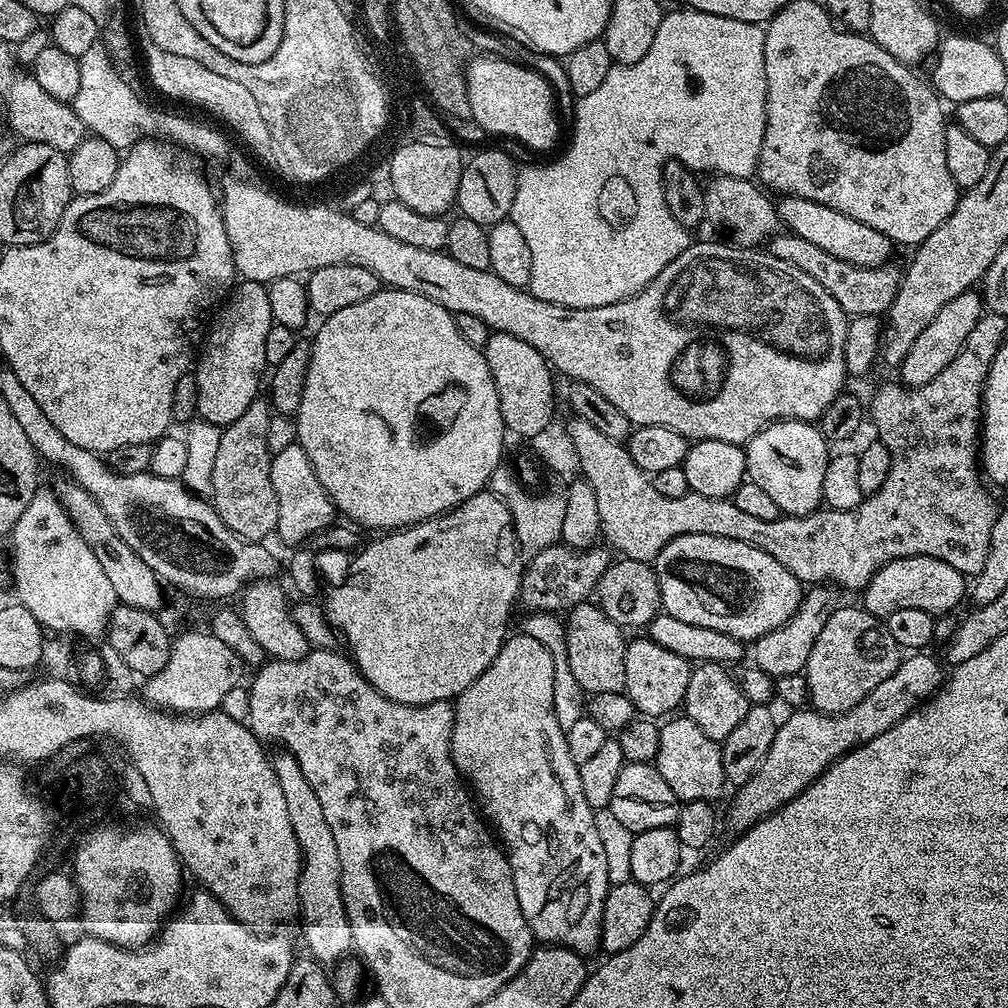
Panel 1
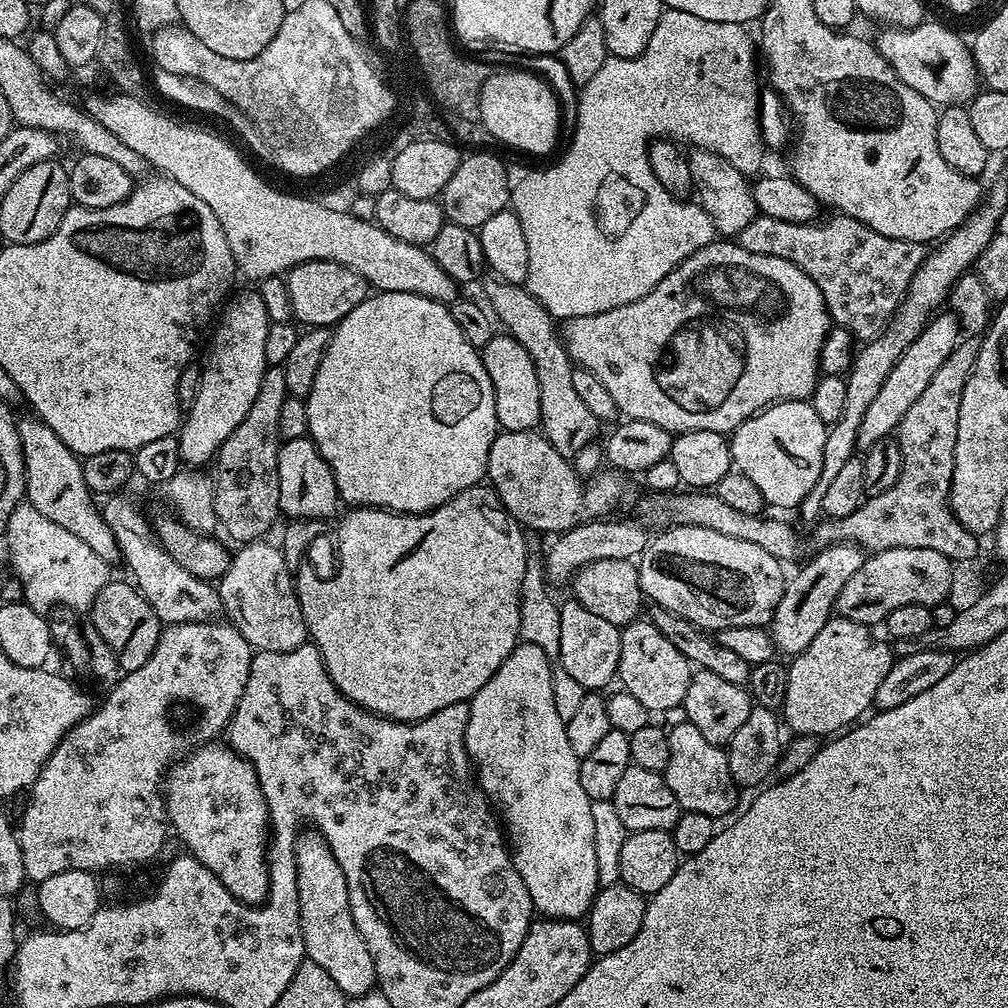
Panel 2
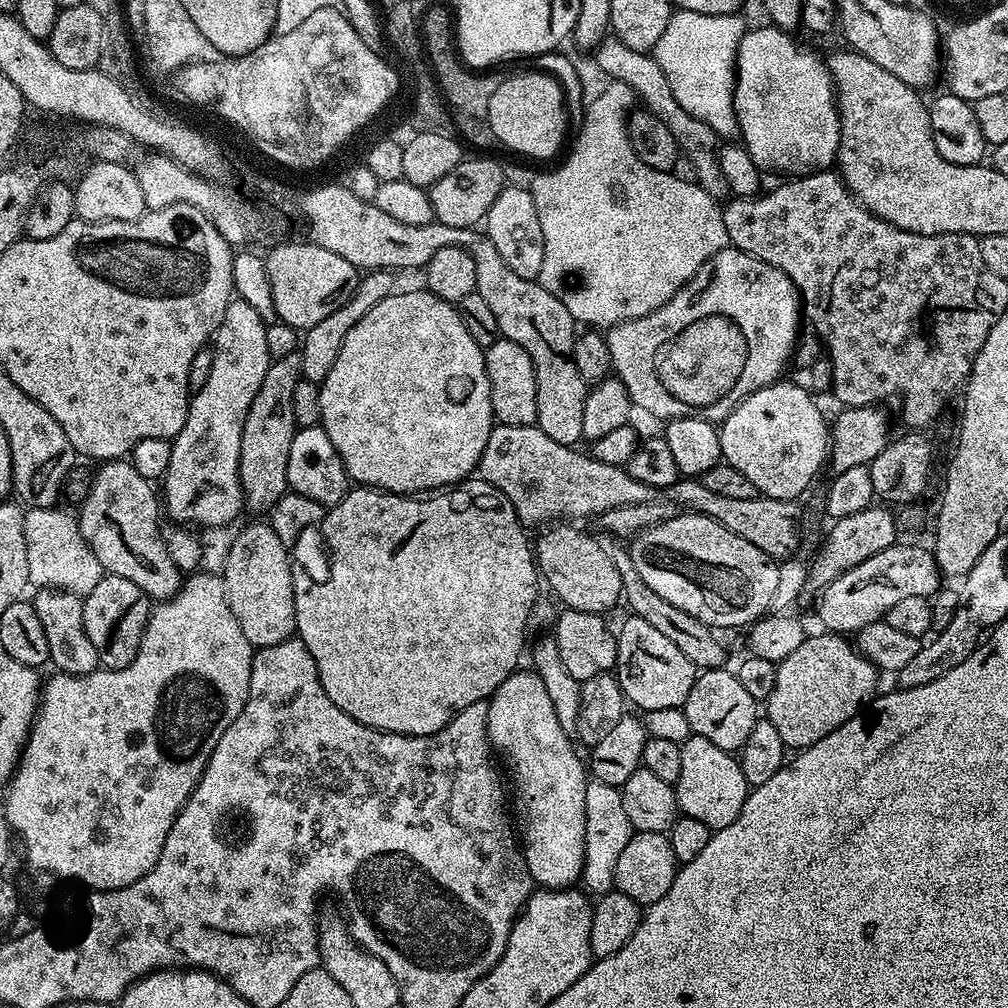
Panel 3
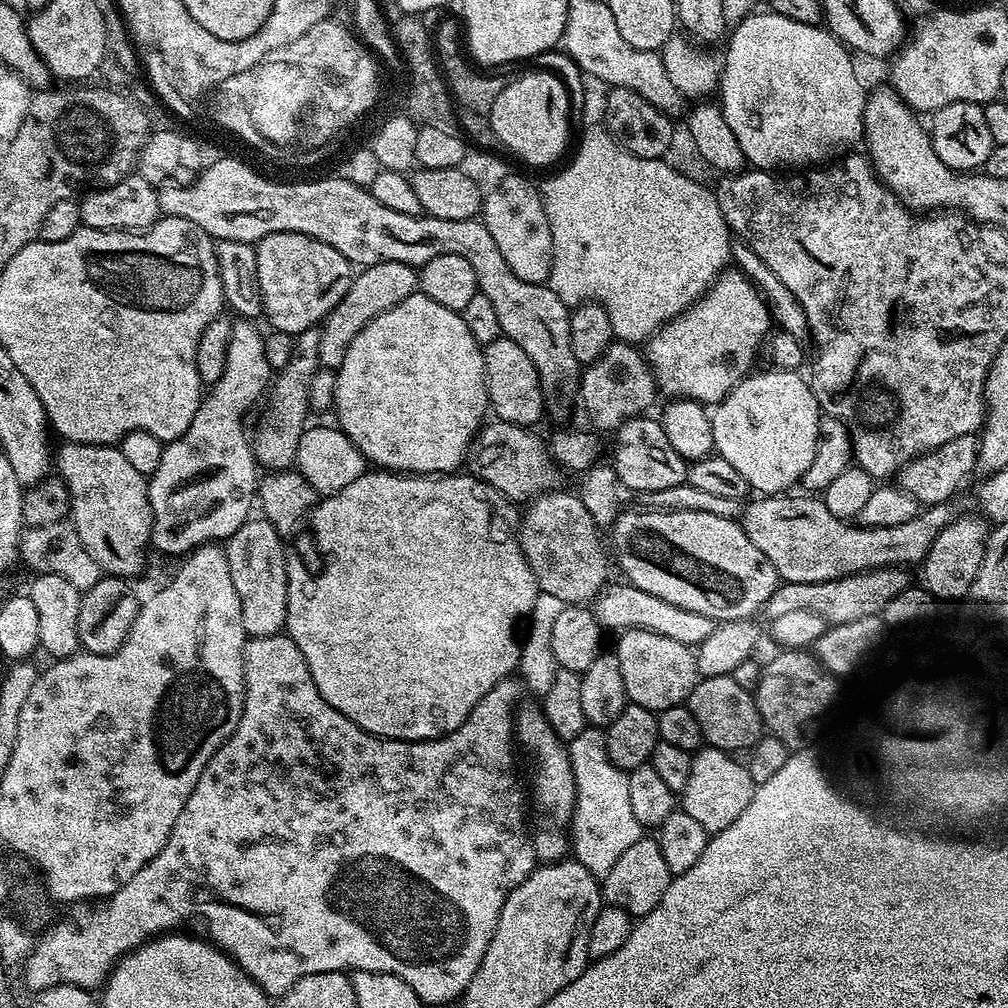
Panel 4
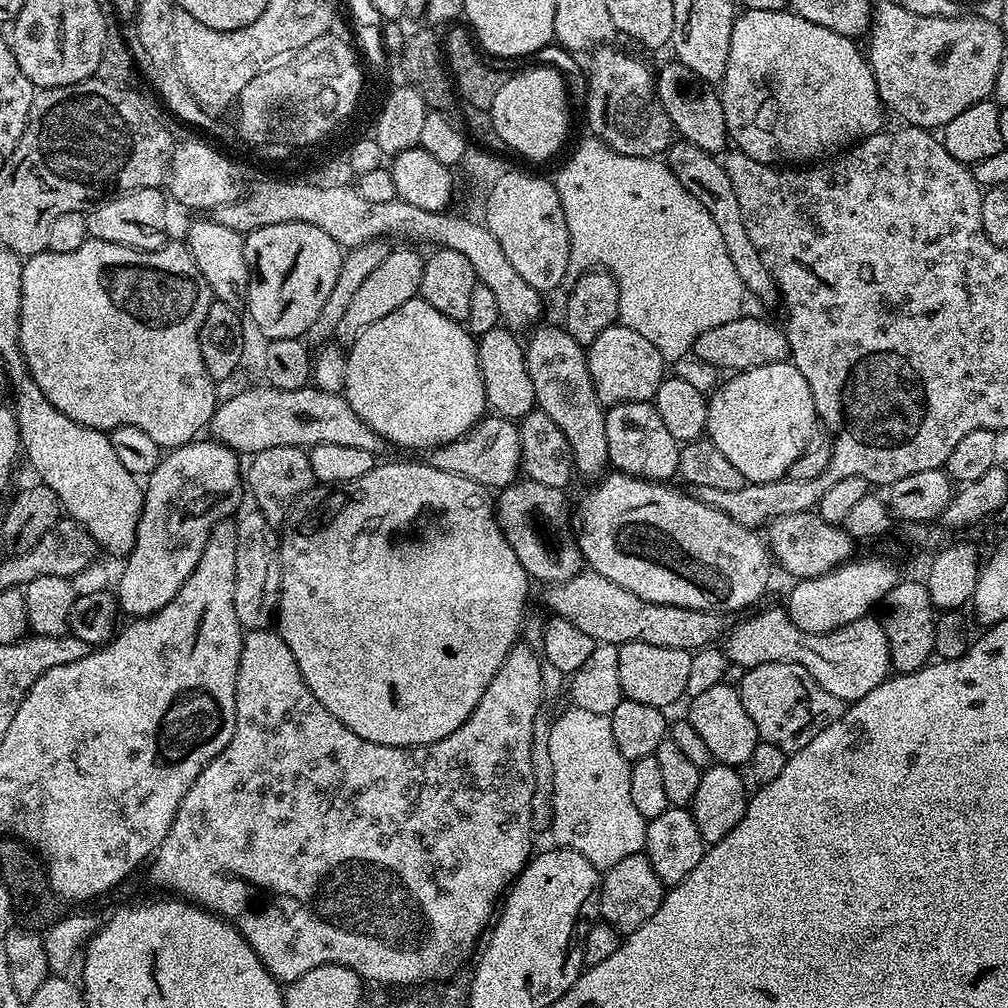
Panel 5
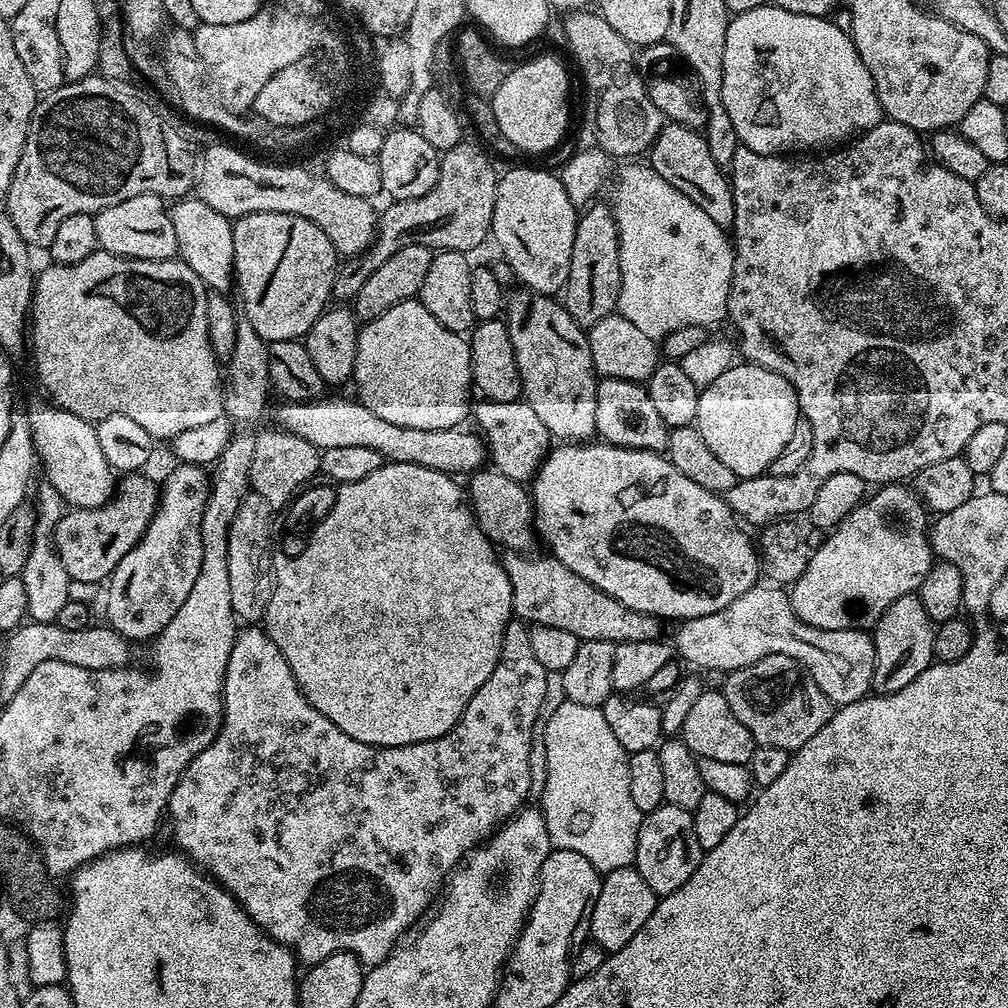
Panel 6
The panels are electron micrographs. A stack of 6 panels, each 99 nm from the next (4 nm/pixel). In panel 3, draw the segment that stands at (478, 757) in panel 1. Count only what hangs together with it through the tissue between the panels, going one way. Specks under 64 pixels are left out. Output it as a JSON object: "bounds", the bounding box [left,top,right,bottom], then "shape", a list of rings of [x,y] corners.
{"bounds":[488,671,590,890],"shape":[[[524,671],[512,672],[510,678],[506,678],[506,682],[502,682],[502,686],[498,686],[498,690],[488,700],[488,742],[499,755],[500,752],[504,755],[504,760],[512,771],[510,792],[514,797],[514,820],[522,841],[524,861],[533,881],[544,890],[568,890],[575,885],[572,883],[580,880],[584,865],[586,786],[590,776],[585,761],[583,764],[576,753],[577,745],[573,737],[558,722],[542,678],[535,671]]]}

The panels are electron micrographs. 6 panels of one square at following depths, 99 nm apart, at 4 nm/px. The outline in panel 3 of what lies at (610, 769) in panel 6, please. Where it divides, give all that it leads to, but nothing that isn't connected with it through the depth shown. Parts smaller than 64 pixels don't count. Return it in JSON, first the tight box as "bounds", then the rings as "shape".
{"bounds":[580,778,633,898],"shape":[[[595,778],[589,779],[586,786],[584,865],[580,875],[585,893],[599,898],[615,889],[614,866],[618,866],[618,857],[622,854],[622,849],[626,847],[626,842],[630,842],[633,831],[630,818],[626,818],[626,809],[622,807],[620,788],[603,784]]]}

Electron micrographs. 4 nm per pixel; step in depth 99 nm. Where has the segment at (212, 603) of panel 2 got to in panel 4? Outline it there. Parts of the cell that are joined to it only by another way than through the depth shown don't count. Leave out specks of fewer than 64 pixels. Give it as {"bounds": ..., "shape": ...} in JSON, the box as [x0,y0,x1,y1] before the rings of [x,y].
{"bounds":[54,443,152,578],"shape":[[[61,443],[54,456],[54,468],[66,482],[72,499],[70,523],[76,529],[86,554],[98,562],[101,573],[112,578],[133,578],[144,568],[144,555],[150,552],[152,538],[152,511],[148,501],[148,480],[121,454],[119,447],[111,444]]]}

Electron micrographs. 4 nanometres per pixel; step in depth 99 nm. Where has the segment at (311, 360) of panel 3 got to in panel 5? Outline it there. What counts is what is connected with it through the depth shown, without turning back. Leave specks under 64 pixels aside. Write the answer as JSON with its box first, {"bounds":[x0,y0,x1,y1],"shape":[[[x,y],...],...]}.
{"bounds":[335,246,425,346],"shape":[[[396,246],[388,253],[388,257],[370,275],[362,287],[354,294],[350,301],[350,307],[345,310],[344,315],[336,327],[335,339],[341,345],[351,346],[369,326],[374,326],[378,318],[386,318],[386,314],[394,314],[406,302],[417,299],[422,286],[422,270],[424,269],[425,257],[419,256],[412,246]]]}

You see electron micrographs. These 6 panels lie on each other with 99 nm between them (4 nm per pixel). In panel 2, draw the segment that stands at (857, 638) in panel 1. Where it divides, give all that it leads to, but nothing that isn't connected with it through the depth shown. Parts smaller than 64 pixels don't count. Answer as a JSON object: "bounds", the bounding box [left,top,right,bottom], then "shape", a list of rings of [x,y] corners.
{"bounds":[782,614,894,738],"shape":[[[836,614],[826,622],[826,626],[822,626],[821,632],[816,635],[814,642],[810,642],[810,646],[806,646],[806,650],[791,657],[782,720],[787,727],[789,724],[793,728],[796,736],[828,738],[839,734],[855,725],[873,707],[878,686],[882,686],[882,678],[886,678],[886,674],[892,669],[894,648],[887,639],[879,640],[872,632],[875,631],[869,625]]]}

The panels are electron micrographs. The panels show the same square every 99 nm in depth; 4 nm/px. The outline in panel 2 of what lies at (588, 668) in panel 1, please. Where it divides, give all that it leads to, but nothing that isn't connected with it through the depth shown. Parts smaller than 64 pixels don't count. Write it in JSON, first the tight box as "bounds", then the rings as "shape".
{"bounds":[560,598,620,690],"shape":[[[574,598],[561,603],[561,656],[560,664],[570,674],[570,678],[580,682],[586,690],[604,690],[611,680],[617,679],[620,671],[620,634],[615,624],[598,618],[598,614],[586,610]]]}

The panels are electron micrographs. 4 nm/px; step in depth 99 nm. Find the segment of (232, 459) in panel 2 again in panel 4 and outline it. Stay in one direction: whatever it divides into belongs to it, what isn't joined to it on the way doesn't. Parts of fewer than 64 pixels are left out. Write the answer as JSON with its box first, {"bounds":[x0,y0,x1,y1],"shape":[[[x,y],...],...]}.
{"bounds":[250,327,321,470],"shape":[[[319,327],[295,333],[294,354],[290,354],[290,362],[286,362],[286,366],[282,366],[270,381],[270,387],[266,392],[268,405],[264,408],[268,417],[257,426],[256,433],[253,431],[250,436],[252,456],[261,469],[288,470],[295,465],[298,442],[309,423],[310,378],[314,378],[314,374],[321,371],[318,358],[319,337]]]}

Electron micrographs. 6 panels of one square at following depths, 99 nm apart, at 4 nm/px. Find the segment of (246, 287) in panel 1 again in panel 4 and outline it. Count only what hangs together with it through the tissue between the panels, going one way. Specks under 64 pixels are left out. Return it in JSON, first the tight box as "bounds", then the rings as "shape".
{"bounds":[148,319,274,558],"shape":[[[237,319],[232,325],[230,346],[226,349],[226,370],[222,370],[222,378],[207,389],[201,399],[198,410],[194,414],[194,422],[177,440],[169,440],[164,444],[162,462],[158,462],[158,470],[148,480],[148,501],[152,511],[151,547],[168,556],[183,558],[189,552],[196,551],[203,544],[227,541],[248,519],[251,508],[258,496],[258,465],[250,449],[250,436],[244,433],[244,424],[240,416],[256,399],[265,395],[274,369],[266,362],[266,346],[262,332],[256,329],[255,323]]]}

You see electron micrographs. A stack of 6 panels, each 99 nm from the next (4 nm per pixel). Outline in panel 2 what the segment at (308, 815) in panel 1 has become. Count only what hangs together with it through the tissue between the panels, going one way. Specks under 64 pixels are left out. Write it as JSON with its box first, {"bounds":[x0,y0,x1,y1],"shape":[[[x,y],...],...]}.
{"bounds":[294,830,376,996],"shape":[[[314,830],[307,831],[297,835],[294,845],[299,916],[305,955],[307,959],[318,963],[318,966],[338,983],[338,988],[343,990],[345,996],[363,996],[375,987],[376,967],[370,957],[369,948],[353,920],[345,875],[324,836]]]}

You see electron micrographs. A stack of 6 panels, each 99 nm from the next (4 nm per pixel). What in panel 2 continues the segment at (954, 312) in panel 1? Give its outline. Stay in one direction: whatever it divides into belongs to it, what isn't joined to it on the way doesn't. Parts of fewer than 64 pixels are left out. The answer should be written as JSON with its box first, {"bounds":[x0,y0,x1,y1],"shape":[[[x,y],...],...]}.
{"bounds":[856,311,962,450],"shape":[[[944,311],[933,315],[932,319],[924,325],[922,334],[918,334],[918,338],[914,338],[914,342],[910,342],[910,346],[906,346],[906,350],[898,358],[894,370],[890,370],[890,374],[886,374],[886,382],[882,382],[882,390],[878,390],[878,398],[874,398],[874,402],[870,402],[866,415],[862,417],[862,426],[858,430],[856,439],[856,443],[861,449],[867,450],[874,442],[889,439],[899,429],[906,410],[910,410],[910,406],[914,406],[914,402],[918,402],[918,397],[926,391],[926,386],[930,386],[930,378],[934,378],[934,374],[938,374],[938,370],[942,370],[942,362],[946,362],[946,358],[950,358],[950,354],[960,343],[962,325],[951,311]]]}

